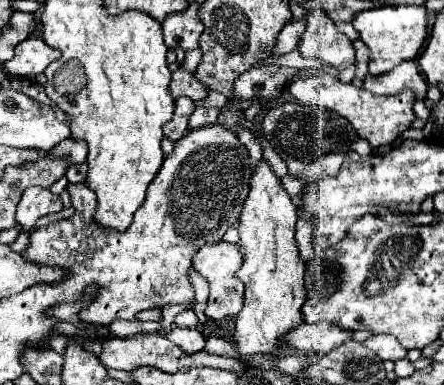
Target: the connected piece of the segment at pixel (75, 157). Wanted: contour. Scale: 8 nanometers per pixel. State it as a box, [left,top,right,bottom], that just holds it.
[49,138,86,164]

